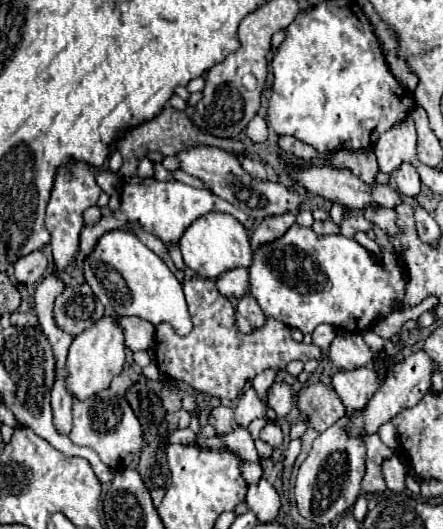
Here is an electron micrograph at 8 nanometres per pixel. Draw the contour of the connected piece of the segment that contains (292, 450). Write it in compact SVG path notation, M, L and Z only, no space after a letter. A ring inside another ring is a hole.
M300 438L288 442L288 446L286 446L284 454L282 454L282 466L284 466L284 470L288 470L288 468L294 466L298 454L300 454Z

